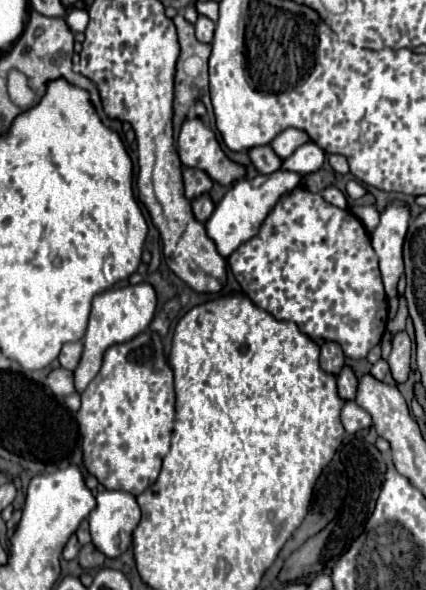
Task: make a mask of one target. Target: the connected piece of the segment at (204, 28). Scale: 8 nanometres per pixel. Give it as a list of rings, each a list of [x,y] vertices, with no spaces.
[[[199,16],[199,20],[195,22],[195,36],[197,36],[197,40],[205,42],[205,44],[211,44],[213,30],[215,30],[215,24],[209,18]]]

